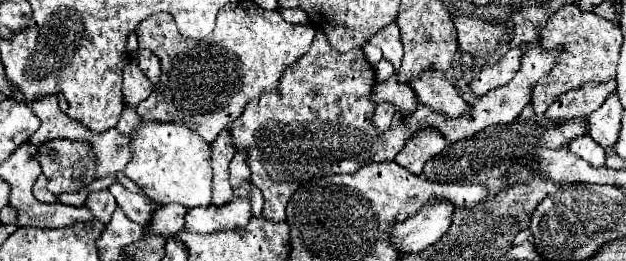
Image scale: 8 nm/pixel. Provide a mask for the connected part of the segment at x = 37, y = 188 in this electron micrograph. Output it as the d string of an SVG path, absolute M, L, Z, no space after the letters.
M40 175L38 181L34 183L34 197L36 197L38 201L42 201L42 203L52 203L52 201L56 201L56 195L48 193L48 189L46 189L46 179L44 179L44 175Z

